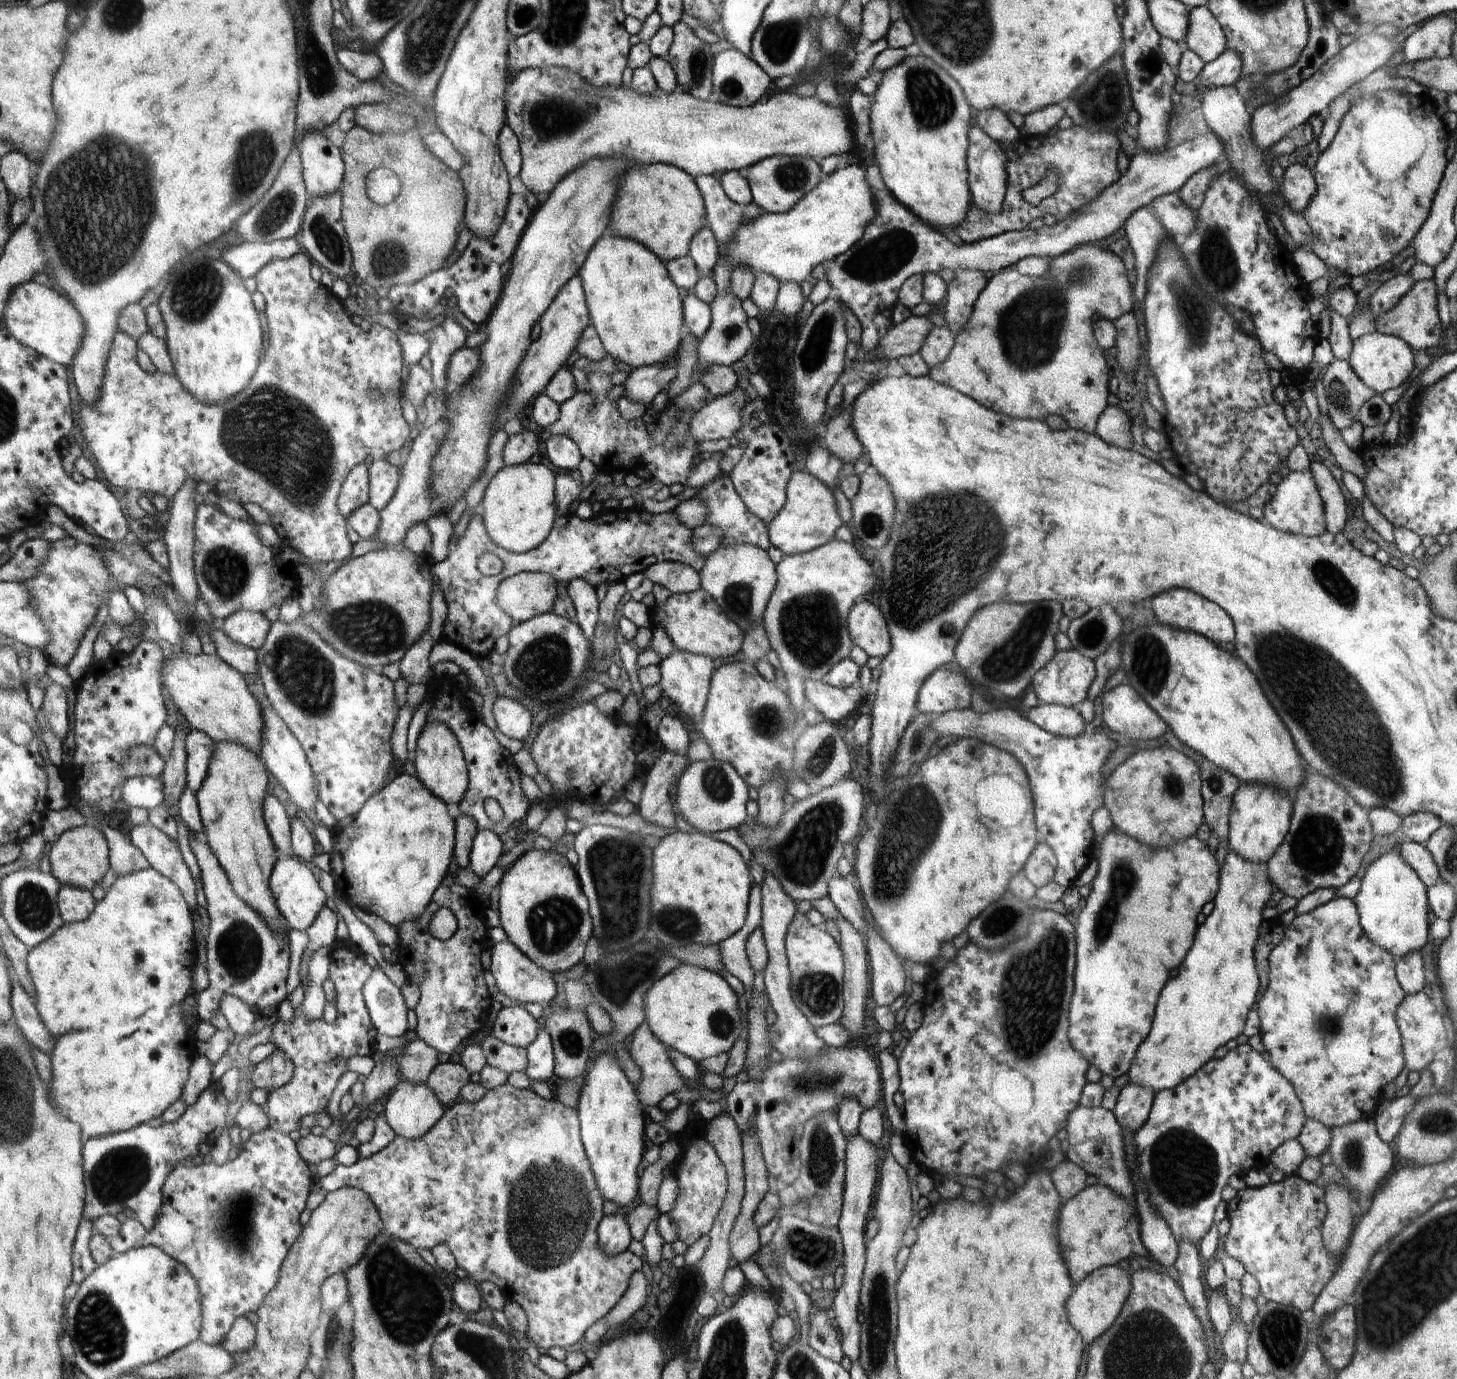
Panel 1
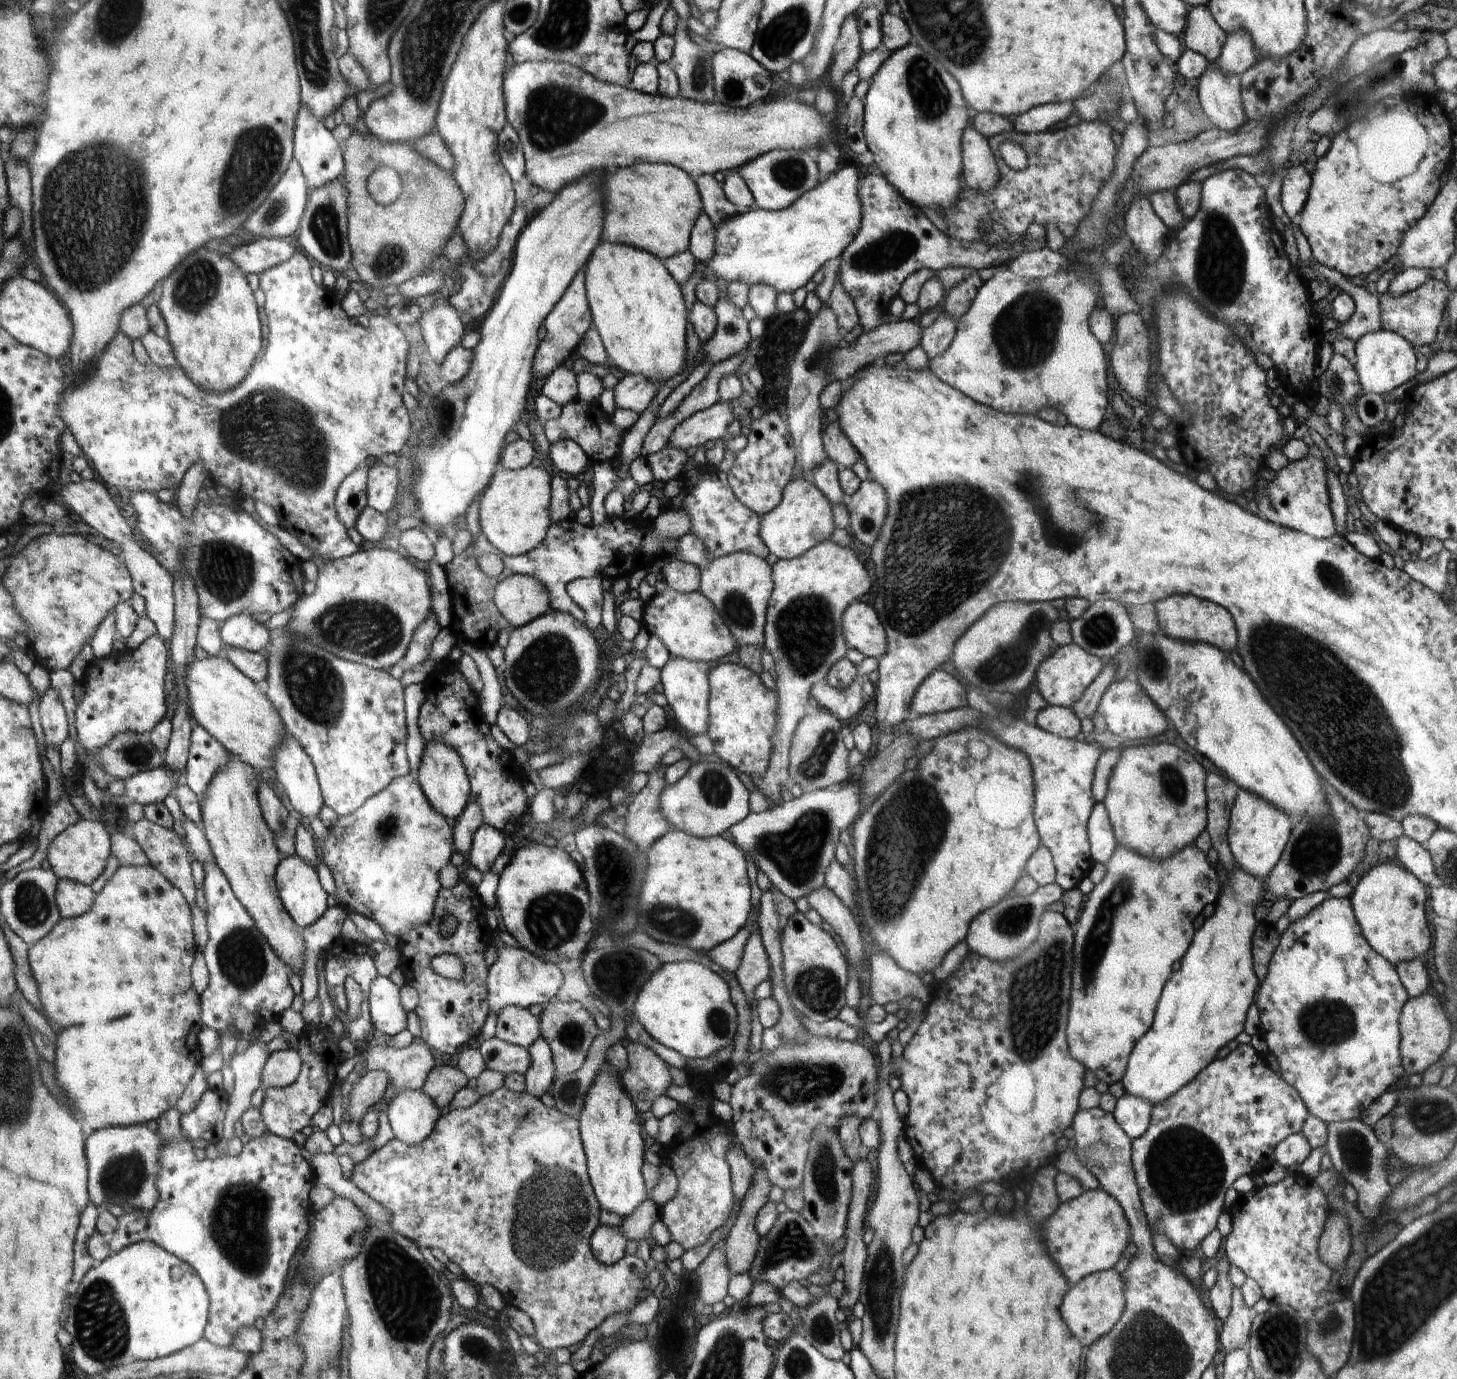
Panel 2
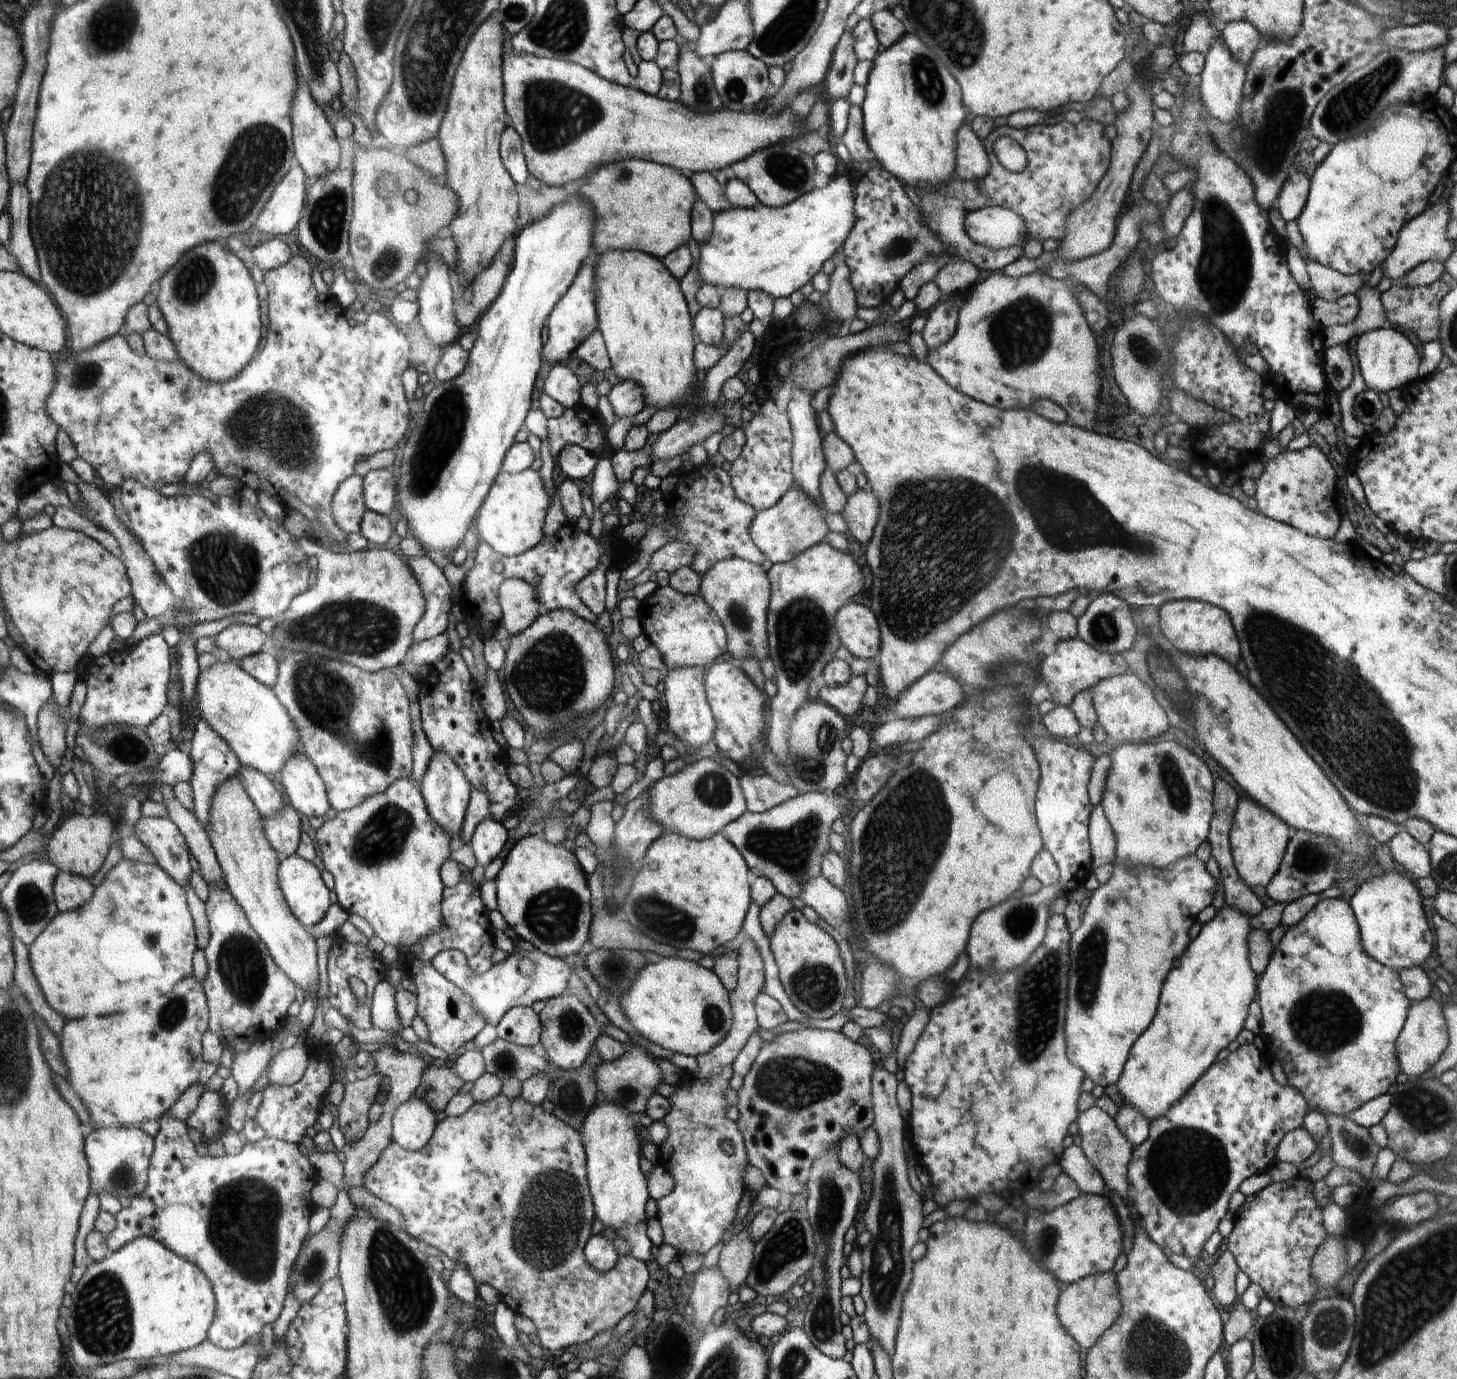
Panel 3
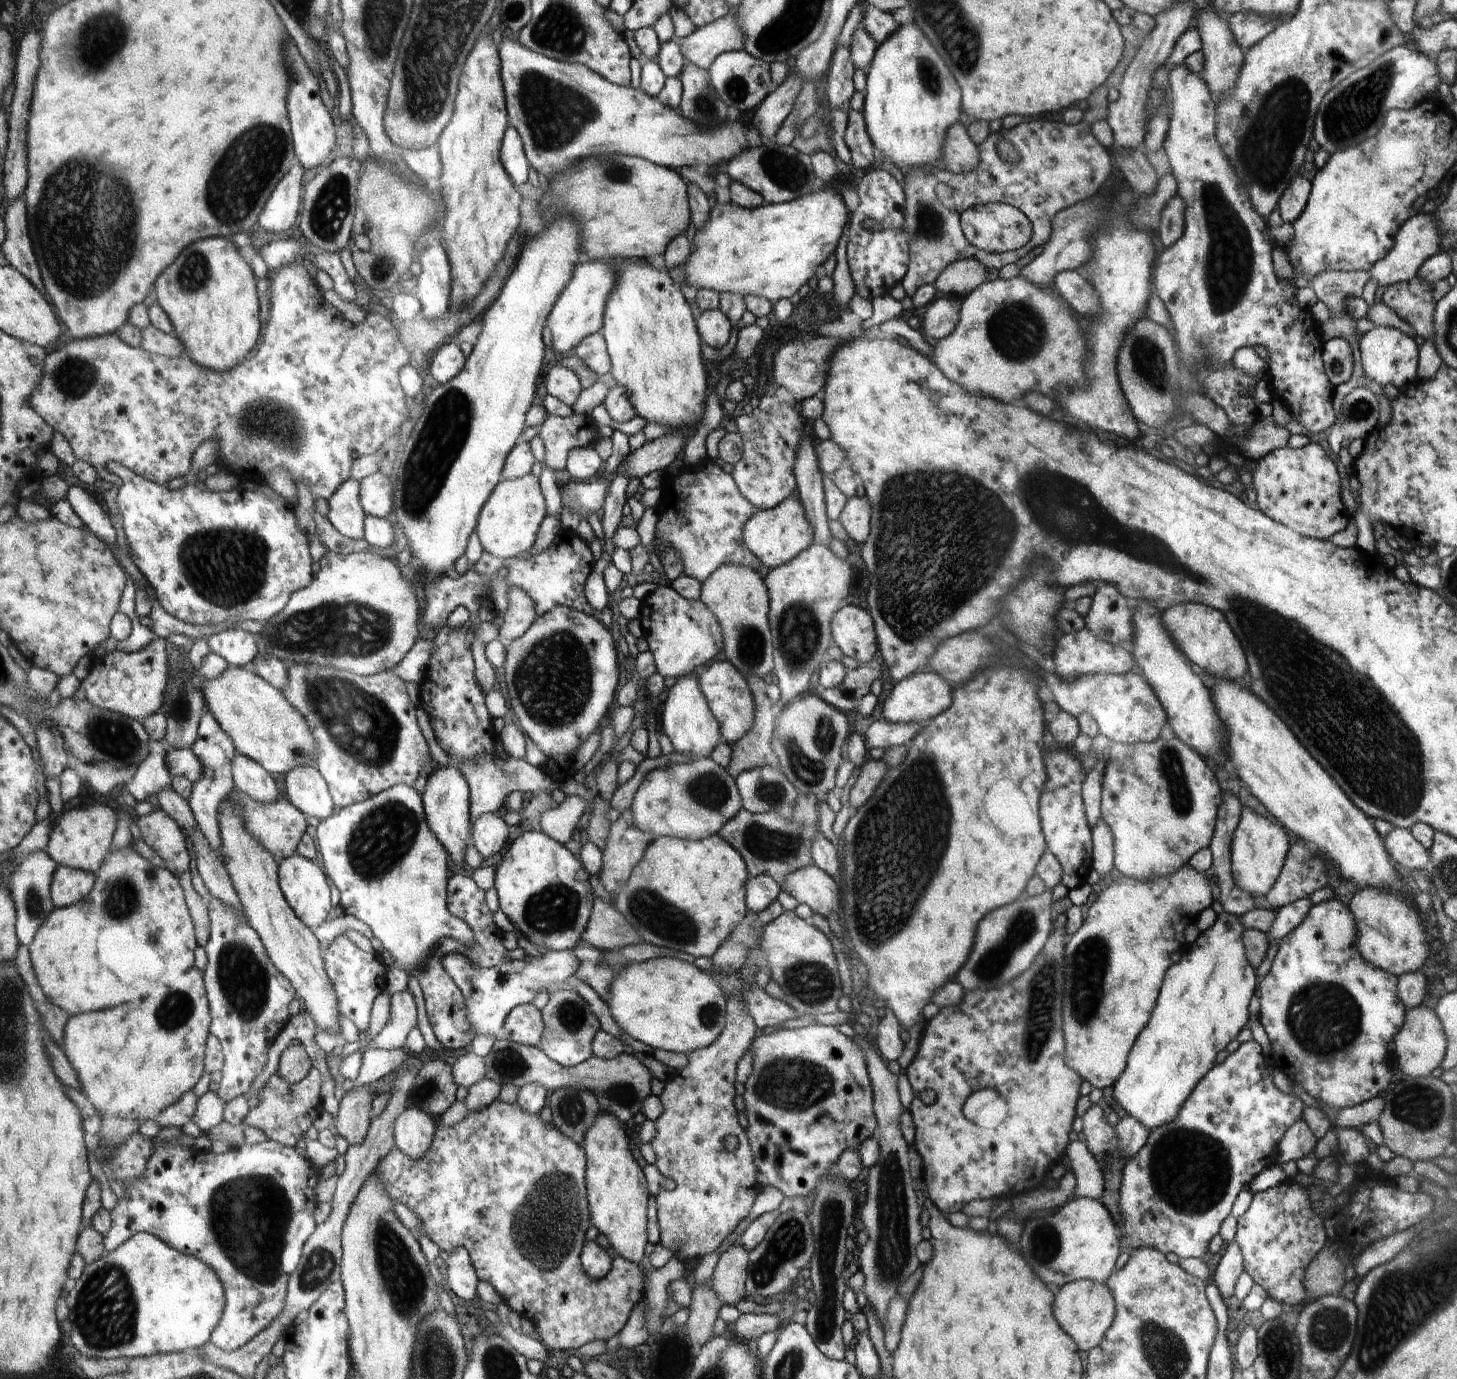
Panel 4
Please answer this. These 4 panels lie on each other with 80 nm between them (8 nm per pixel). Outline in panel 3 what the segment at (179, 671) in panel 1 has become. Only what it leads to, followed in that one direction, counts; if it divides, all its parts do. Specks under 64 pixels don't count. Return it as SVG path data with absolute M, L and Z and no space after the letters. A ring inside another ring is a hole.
M218 660L212 666L202 667L199 670L196 690L196 711L201 720L212 724L212 730L220 734L232 752L236 754L241 767L254 768L266 776L273 776L281 772L296 754L304 754L303 740L300 737L300 728L295 718L288 712L288 708L279 700L273 689L262 684L247 673L246 669L232 660Z

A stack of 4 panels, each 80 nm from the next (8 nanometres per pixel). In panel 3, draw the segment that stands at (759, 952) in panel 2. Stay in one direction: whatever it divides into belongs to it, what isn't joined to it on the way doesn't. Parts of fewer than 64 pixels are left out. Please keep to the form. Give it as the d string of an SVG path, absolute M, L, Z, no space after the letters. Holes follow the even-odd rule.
M746 940L740 946L738 963L736 988L730 994L731 1008L734 1010L734 1023L731 1032L728 1032L727 1039L719 1047L712 1048L711 1052L706 1052L704 1055L696 1056L698 1070L685 1073L681 1083L675 1086L674 1092L666 1098L670 1104L670 1110L661 1120L668 1128L668 1137L658 1147L660 1160L676 1181L676 1186L670 1194L656 1201L656 1218L663 1230L664 1243L674 1246L681 1255L692 1252L705 1255L722 1241L725 1231L732 1228L738 1205L748 1189L745 1175L751 1162L747 1150L744 1150L743 1132L729 1115L731 1106L725 1100L725 1090L730 1086L730 1080L734 1076L734 1060L738 1058L740 1050L746 1046L748 1038L759 1030L755 1000L766 985L763 959L752 940ZM724 1140L730 1140L730 1144L734 1147L732 1156L728 1156L722 1150Z

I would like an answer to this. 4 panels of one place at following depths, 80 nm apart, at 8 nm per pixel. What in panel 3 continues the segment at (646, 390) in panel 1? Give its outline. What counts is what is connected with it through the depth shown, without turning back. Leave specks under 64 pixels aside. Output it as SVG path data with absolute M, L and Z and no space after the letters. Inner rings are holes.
M623 380L613 386L607 396L616 419L634 417L645 408L642 388L630 380Z

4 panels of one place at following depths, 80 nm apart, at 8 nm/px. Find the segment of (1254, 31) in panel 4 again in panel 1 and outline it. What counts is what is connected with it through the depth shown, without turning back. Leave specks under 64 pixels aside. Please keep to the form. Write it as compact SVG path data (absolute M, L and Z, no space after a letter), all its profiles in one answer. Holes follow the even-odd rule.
M1227 48L1216 60L1204 65L1199 83L1207 89L1235 85L1241 78L1241 68L1239 53Z

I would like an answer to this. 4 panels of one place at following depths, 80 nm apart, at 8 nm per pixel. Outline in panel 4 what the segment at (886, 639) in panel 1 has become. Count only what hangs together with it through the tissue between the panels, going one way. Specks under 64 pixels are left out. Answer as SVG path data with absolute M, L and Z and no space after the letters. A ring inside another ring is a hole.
M845 605L839 610L833 621L833 635L835 646L860 664L872 663L878 652L874 620L858 606Z

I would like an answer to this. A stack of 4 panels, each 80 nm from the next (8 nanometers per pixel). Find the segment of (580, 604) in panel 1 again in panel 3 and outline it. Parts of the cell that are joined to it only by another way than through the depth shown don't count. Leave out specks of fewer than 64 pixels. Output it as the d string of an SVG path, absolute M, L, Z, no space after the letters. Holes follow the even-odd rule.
M602 556L598 566L583 580L576 584L576 594L584 602L584 606L600 616L606 610L605 575L613 560L608 556Z

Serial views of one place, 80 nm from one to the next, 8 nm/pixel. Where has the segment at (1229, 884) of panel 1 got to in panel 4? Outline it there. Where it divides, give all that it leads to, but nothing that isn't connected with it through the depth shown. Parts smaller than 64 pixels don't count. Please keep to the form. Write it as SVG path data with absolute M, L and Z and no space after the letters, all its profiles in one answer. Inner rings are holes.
M1223 911L1217 915L1212 926L1200 933L1200 938L1196 940L1196 948L1182 948L1182 958L1180 958L1180 962L1178 962L1178 964L1174 964L1174 966L1170 966L1170 968L1168 968L1168 972L1166 972L1166 976L1164 976L1164 984L1162 984L1162 990L1160 990L1160 996L1158 996L1158 1002L1156 1002L1156 1008L1154 1008L1152 1020L1150 1020L1150 1022L1148 1022L1148 1026L1140 1032L1140 1036L1136 1037L1127 1058L1126 1068L1118 1077L1118 1080L1116 1080L1113 1084L1114 1098L1116 1098L1120 1106L1122 1106L1129 1115L1136 1117L1149 1130L1149 1132L1152 1129L1161 1127L1163 1124L1174 1120L1174 1117L1178 1114L1180 1107L1191 1095L1195 1086L1215 1065L1216 1054L1218 1054L1220 1050L1226 1048L1229 1042L1236 1039L1242 1028L1248 1026L1248 1004L1250 1002L1250 998L1254 996L1254 989L1256 988L1257 983L1257 973L1255 968L1248 962L1245 955L1245 946L1242 940L1242 933L1244 932L1244 929L1245 928L1242 926L1239 917Z

